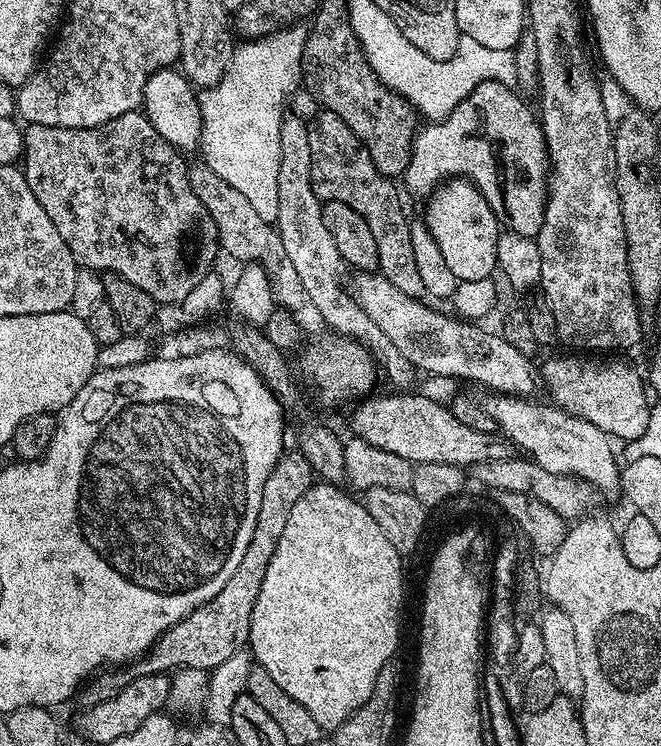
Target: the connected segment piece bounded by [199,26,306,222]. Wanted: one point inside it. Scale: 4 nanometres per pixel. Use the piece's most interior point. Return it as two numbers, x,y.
242,114

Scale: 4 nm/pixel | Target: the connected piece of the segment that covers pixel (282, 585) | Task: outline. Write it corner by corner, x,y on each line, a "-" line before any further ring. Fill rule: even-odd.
316,482
306,490
306,494
302,494
302,498
298,498
298,502
294,502
294,510
290,510
290,518
286,518
282,538
278,538
272,548
270,566
266,569
266,578
262,582
258,602
254,602
254,614
250,618
248,635
248,644
250,649
252,648
253,658
256,659
253,661
259,668
266,670
266,674
270,674
270,678
274,678
274,682
278,682
278,686
282,686
282,690
286,690
286,694
294,698
294,702
306,706
306,711
314,717
314,722
318,722
318,726
325,730
339,728
342,722
346,722
346,718
350,718
350,714
354,714
354,710
364,705
366,698
370,698
382,666
390,663
396,647
400,644
400,611
404,608
405,561
398,550
394,550
393,543
386,538
377,522
374,522
364,504
357,498
355,500
354,497
347,496
344,490
334,484

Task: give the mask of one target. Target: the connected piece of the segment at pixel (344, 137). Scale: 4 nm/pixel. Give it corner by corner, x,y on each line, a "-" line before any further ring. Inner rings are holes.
327,110
317,111
317,116
308,124
308,141
312,155
312,189
321,201
333,200
346,202
370,226
374,233
374,242
378,242
378,258
380,259
379,275
384,276
402,294
424,296
422,278
418,275
418,266
414,263
414,242
410,242
412,224
400,205
400,196
389,177
383,176
374,166
374,158
370,158
370,150
364,143
338,118
338,114

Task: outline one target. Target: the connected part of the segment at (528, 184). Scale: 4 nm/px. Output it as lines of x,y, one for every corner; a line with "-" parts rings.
484,80
448,117
439,122
428,122
417,131
412,140
412,153
408,168
404,171
402,183
414,195
423,197
429,190
449,178
467,178
486,198
490,210
503,217
505,210
508,218
507,231
535,238
544,221
544,204
548,200
548,147
544,141
544,127
537,113
524,100
519,91
497,80

